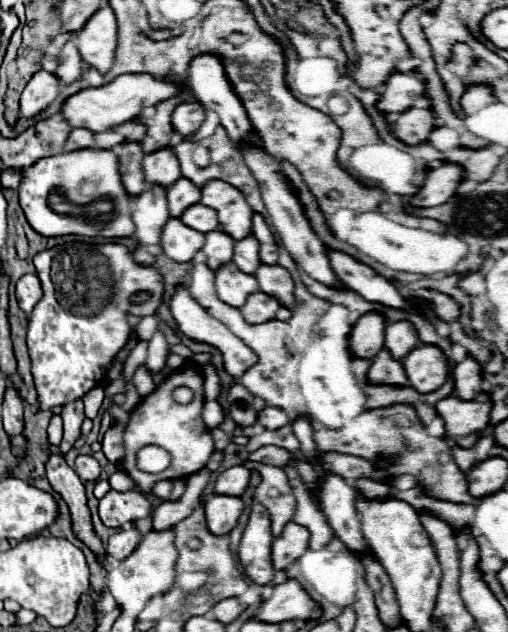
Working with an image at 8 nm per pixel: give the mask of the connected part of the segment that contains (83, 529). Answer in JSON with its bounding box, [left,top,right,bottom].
[45,451,105,555]

